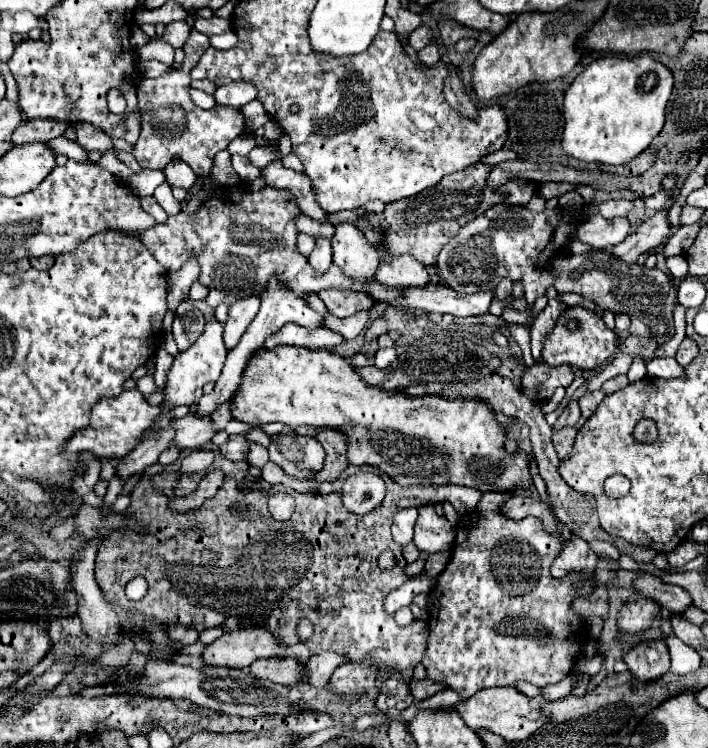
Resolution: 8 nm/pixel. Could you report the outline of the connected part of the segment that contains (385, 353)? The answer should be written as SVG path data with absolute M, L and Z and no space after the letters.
M395 348L380 349L375 354L374 365L380 369L389 368L398 358Z

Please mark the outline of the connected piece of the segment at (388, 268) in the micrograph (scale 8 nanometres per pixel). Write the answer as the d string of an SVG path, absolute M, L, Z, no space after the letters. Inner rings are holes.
M410 254L390 256L386 260L380 260L380 268L376 272L376 280L384 286L392 288L424 288L430 282L428 268L420 264Z

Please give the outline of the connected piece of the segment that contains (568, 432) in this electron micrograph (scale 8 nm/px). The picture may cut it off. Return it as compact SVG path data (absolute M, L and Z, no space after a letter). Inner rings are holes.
M562 428L562 430L554 430L552 434L552 444L558 452L560 458L564 458L568 454L568 450L572 450L572 444L574 444L574 438L576 438L576 428Z

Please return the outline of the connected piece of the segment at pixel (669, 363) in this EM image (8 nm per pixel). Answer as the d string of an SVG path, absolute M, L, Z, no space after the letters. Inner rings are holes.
M652 358L648 364L648 374L650 376L660 376L660 378L682 378L684 368L676 362L676 358Z

